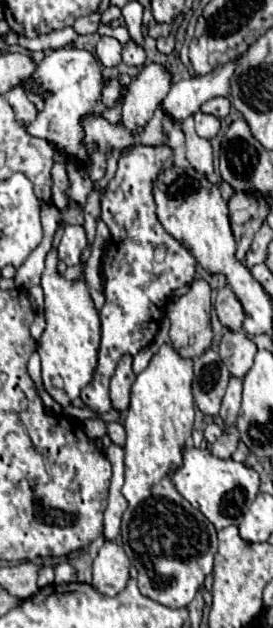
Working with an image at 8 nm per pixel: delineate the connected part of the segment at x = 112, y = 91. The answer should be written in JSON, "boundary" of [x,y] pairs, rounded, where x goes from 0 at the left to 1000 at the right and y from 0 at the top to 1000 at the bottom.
{"boundary":[[[425,124],[399,126],[381,135],[374,145],[374,162],[385,170],[410,172],[425,166],[425,159],[440,148],[440,132]]]}

